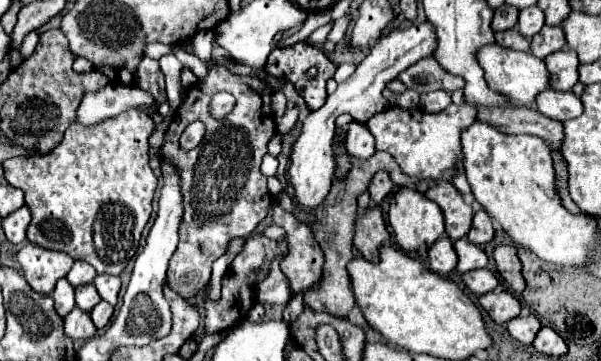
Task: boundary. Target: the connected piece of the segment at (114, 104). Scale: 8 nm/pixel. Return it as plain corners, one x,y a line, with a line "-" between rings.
106,85
98,93
86,93
80,107
78,107
78,123
82,125
94,125
102,119
114,117
130,107
136,109
152,109
152,119
156,125
162,123
162,117
158,115
156,99
140,89
140,87
126,87
126,85

